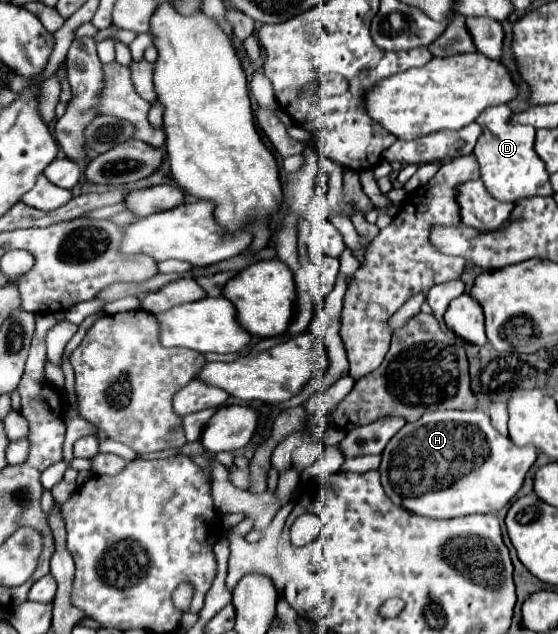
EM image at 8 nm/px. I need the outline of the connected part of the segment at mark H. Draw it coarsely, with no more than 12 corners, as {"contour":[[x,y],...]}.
{"contour":[[433,410],[381,456],[395,506],[499,512],[537,458],[481,410]]}

